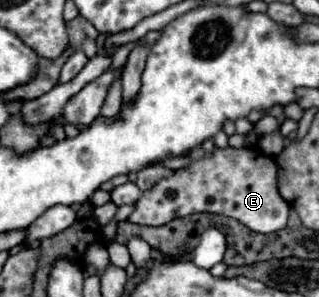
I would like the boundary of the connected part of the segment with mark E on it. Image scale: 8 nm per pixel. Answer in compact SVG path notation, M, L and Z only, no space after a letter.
M195 147L187 155L193 157L193 163L185 169L175 171L171 177L161 179L151 191L145 191L135 205L129 221L139 225L165 225L177 217L187 217L193 213L217 213L237 219L245 227L255 233L273 233L287 225L289 203L279 195L279 181L277 181L277 163L273 157L263 155L259 149L215 149L213 157L203 157L203 149Z

